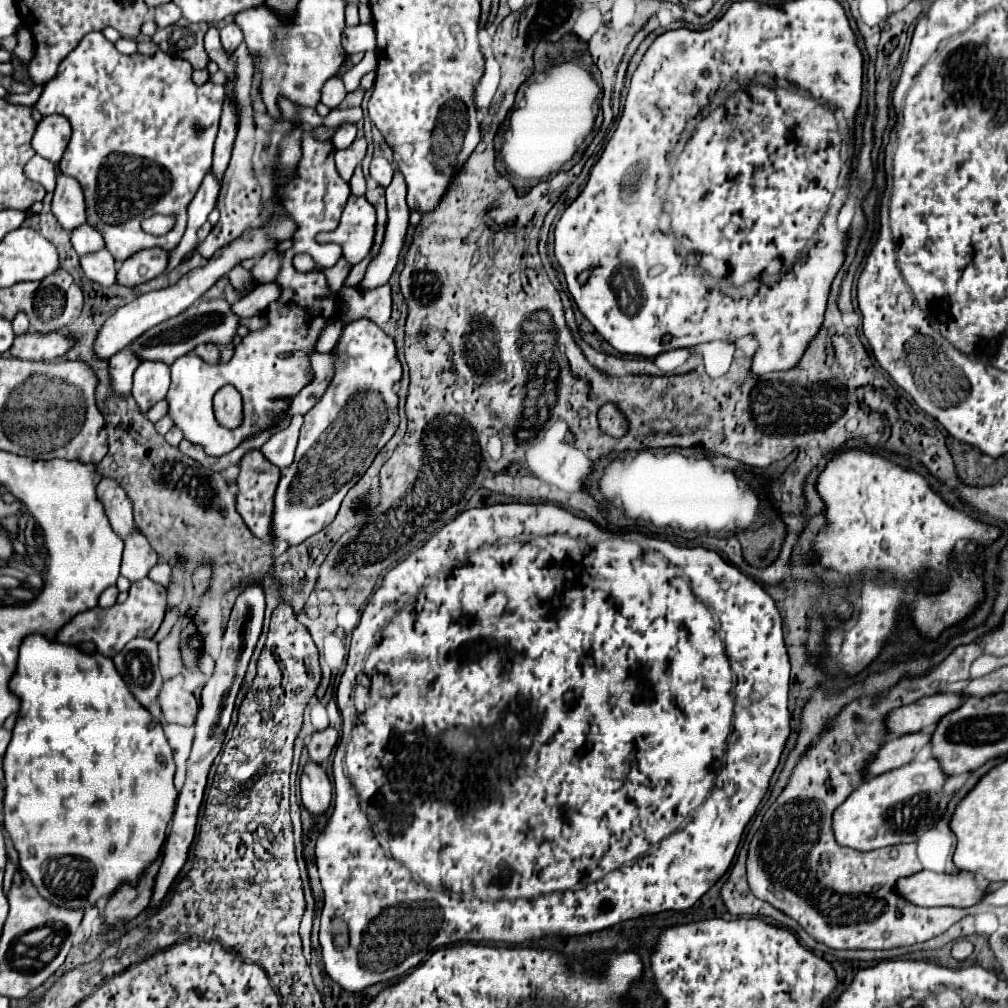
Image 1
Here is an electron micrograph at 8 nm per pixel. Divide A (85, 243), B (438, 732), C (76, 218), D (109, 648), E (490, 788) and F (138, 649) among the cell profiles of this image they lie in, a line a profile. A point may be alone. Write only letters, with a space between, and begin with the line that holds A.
A
B E
C
D
F

